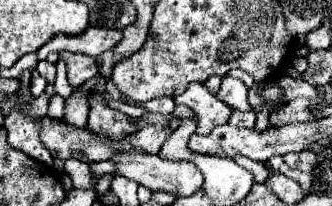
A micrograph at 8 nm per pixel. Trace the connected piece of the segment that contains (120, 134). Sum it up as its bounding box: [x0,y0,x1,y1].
[86,93,172,139]

